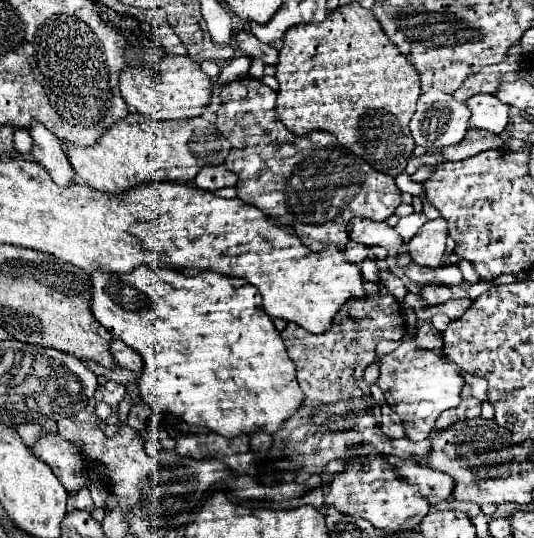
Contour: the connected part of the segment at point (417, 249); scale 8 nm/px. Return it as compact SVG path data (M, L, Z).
M443 217L427 221L417 235L411 237L409 255L413 263L423 267L439 267L445 253L447 239L447 221Z

